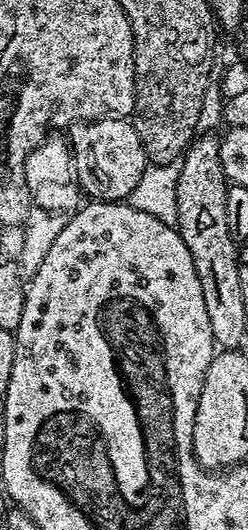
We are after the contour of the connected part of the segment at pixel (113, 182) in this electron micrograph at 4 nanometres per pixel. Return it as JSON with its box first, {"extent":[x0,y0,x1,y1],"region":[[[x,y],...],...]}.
{"extent":[67,117,149,202],"region":[[[107,117],[101,120],[79,121],[67,129],[70,141],[89,148],[93,174],[79,182],[80,189],[90,199],[99,202],[121,202],[128,199],[135,186],[139,184],[149,161],[141,146],[140,135],[132,121],[124,117]]]}

